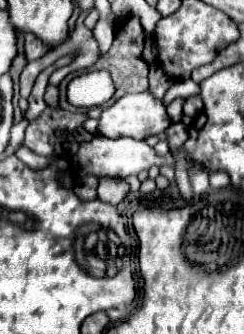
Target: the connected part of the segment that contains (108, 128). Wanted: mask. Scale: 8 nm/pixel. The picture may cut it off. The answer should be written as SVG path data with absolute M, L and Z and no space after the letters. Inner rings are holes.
M149 90L117 100L111 108L103 110L99 120L101 134L109 138L131 136L143 140L161 136L169 126L171 118L165 102L155 98Z

